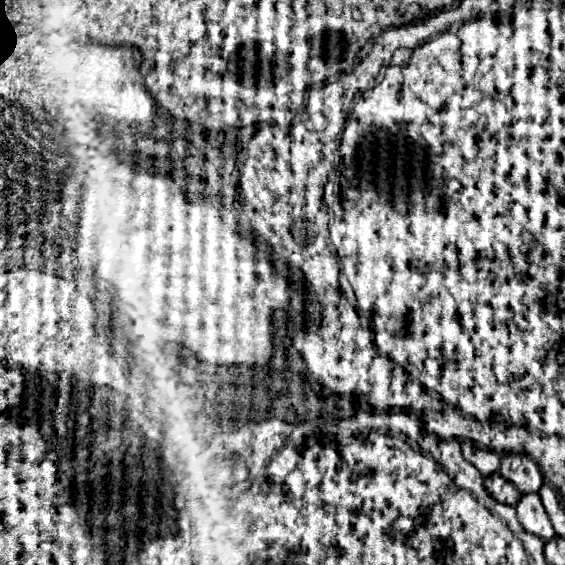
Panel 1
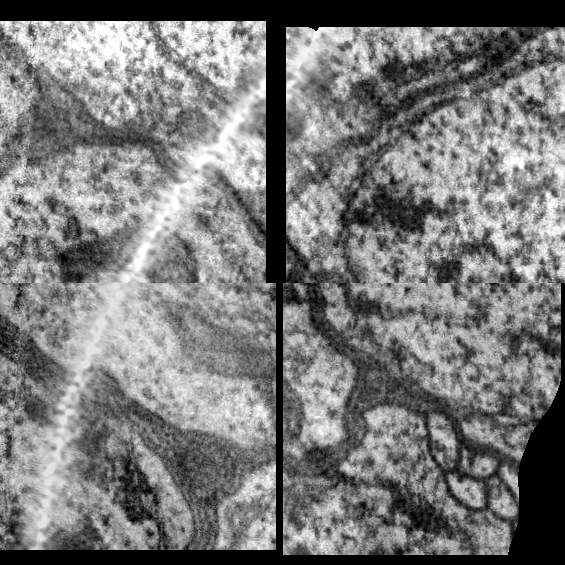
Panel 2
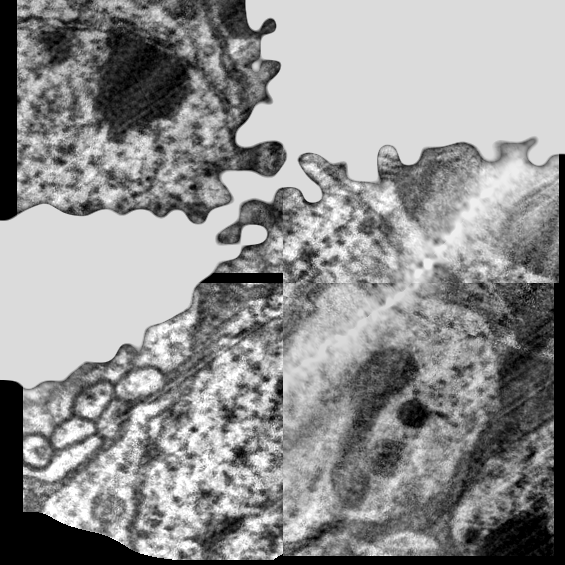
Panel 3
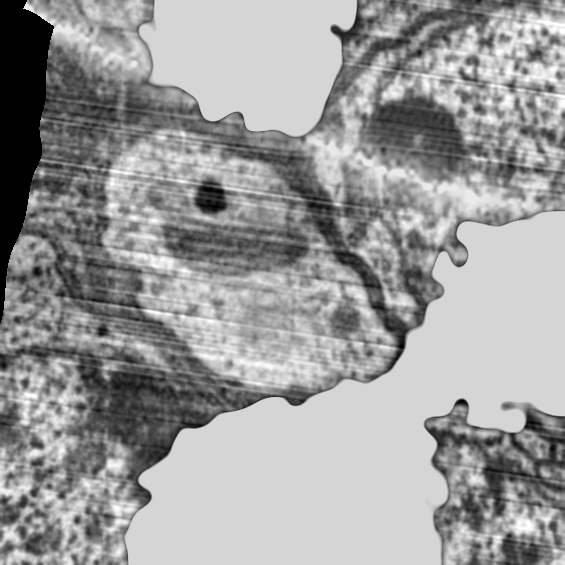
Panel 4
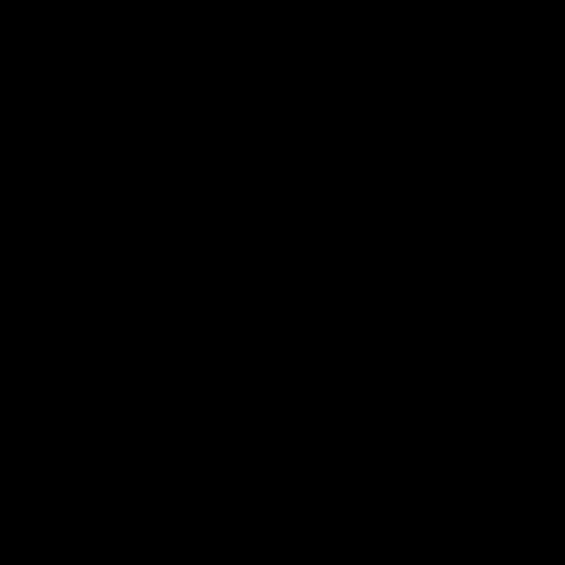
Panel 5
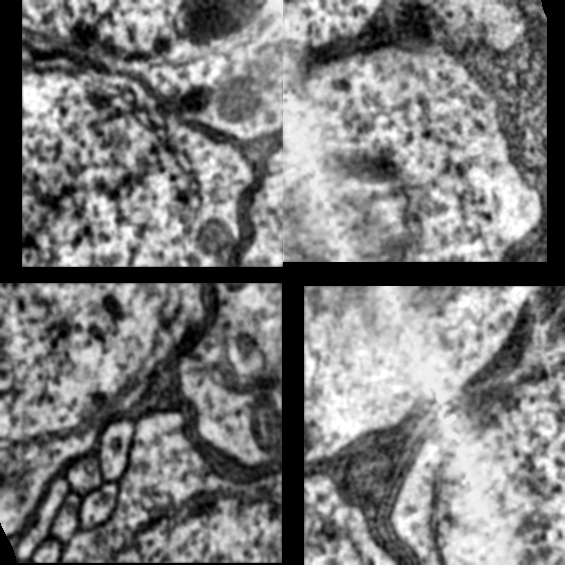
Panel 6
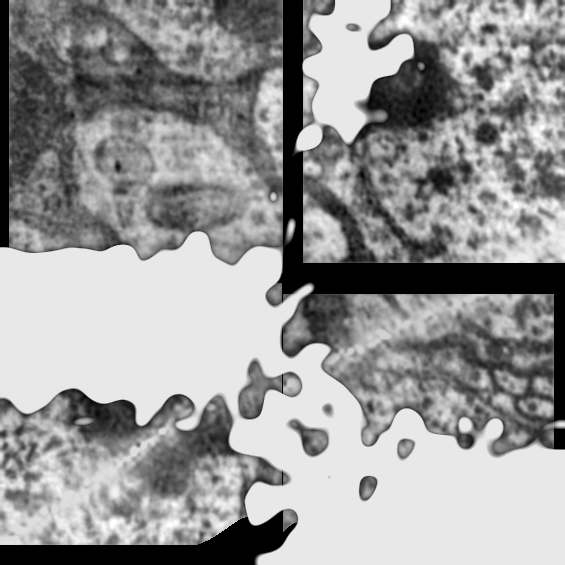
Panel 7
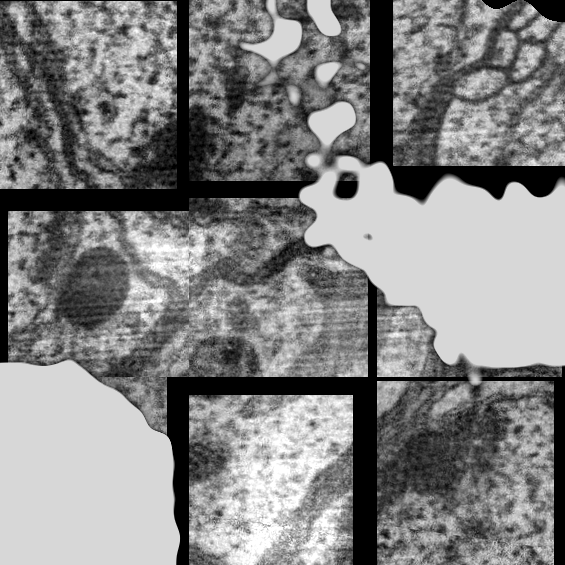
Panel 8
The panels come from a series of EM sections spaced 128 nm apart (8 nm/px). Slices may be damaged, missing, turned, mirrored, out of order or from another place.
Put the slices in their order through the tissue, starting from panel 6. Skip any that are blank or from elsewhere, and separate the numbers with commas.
6, 2, 8, 3, 4, 7, 1

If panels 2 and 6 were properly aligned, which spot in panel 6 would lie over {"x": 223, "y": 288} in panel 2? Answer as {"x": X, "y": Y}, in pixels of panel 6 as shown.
{"x": 288, "y": 257}

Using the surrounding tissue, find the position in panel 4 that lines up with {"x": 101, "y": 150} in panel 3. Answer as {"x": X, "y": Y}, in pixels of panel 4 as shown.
{"x": 491, "y": 172}

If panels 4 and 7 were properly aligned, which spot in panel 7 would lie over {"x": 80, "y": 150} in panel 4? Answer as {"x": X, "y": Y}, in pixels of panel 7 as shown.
{"x": 33, "y": 119}

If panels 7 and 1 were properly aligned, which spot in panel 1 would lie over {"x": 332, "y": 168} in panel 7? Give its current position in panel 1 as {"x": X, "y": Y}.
{"x": 311, "y": 241}

